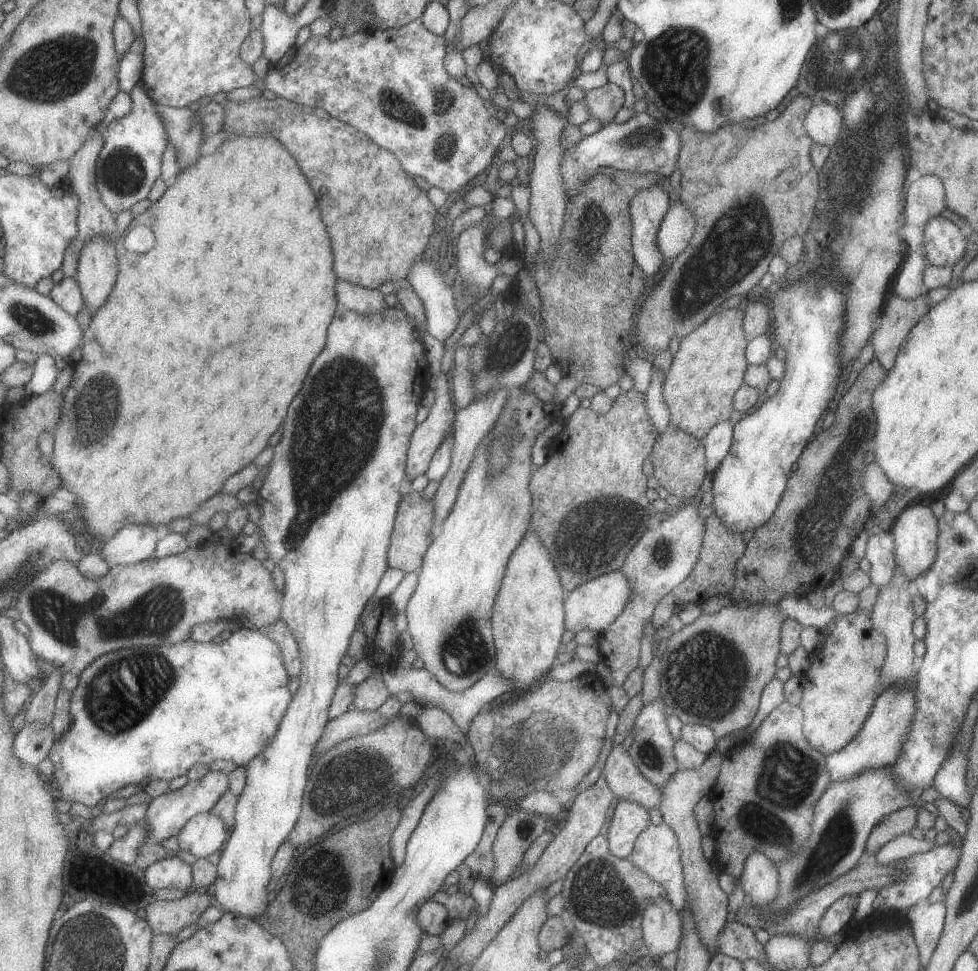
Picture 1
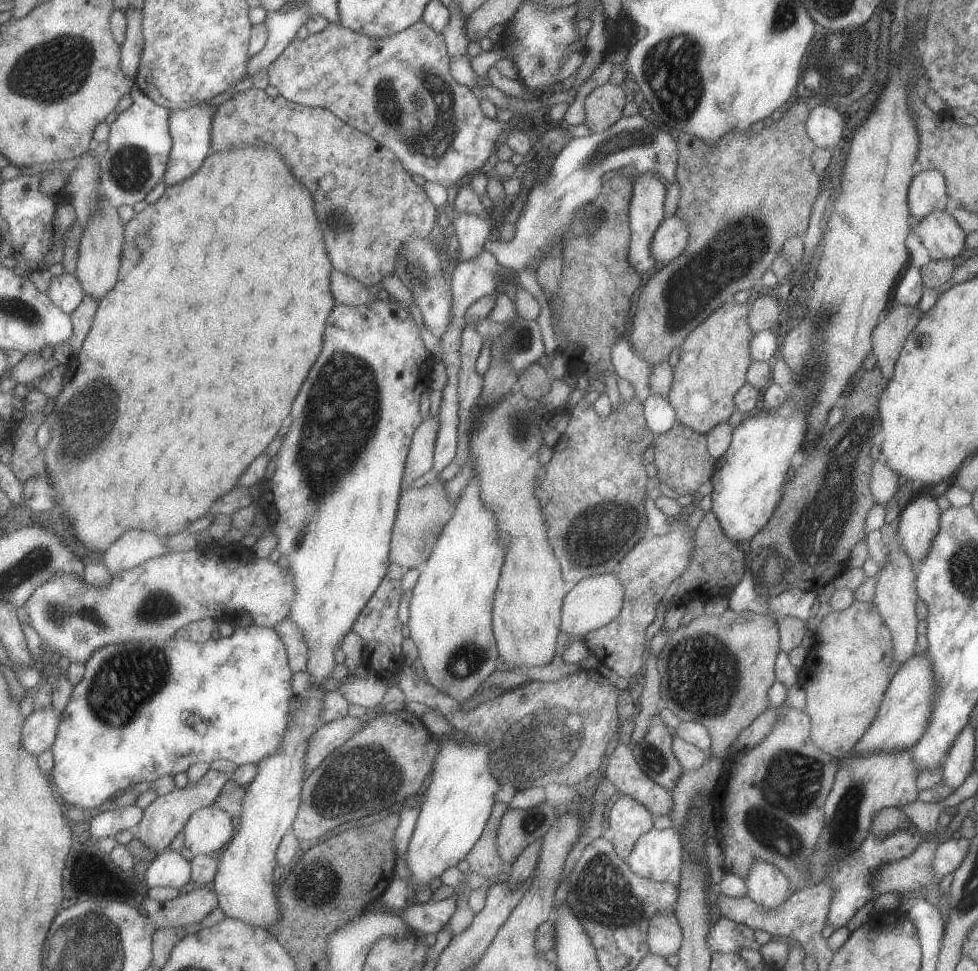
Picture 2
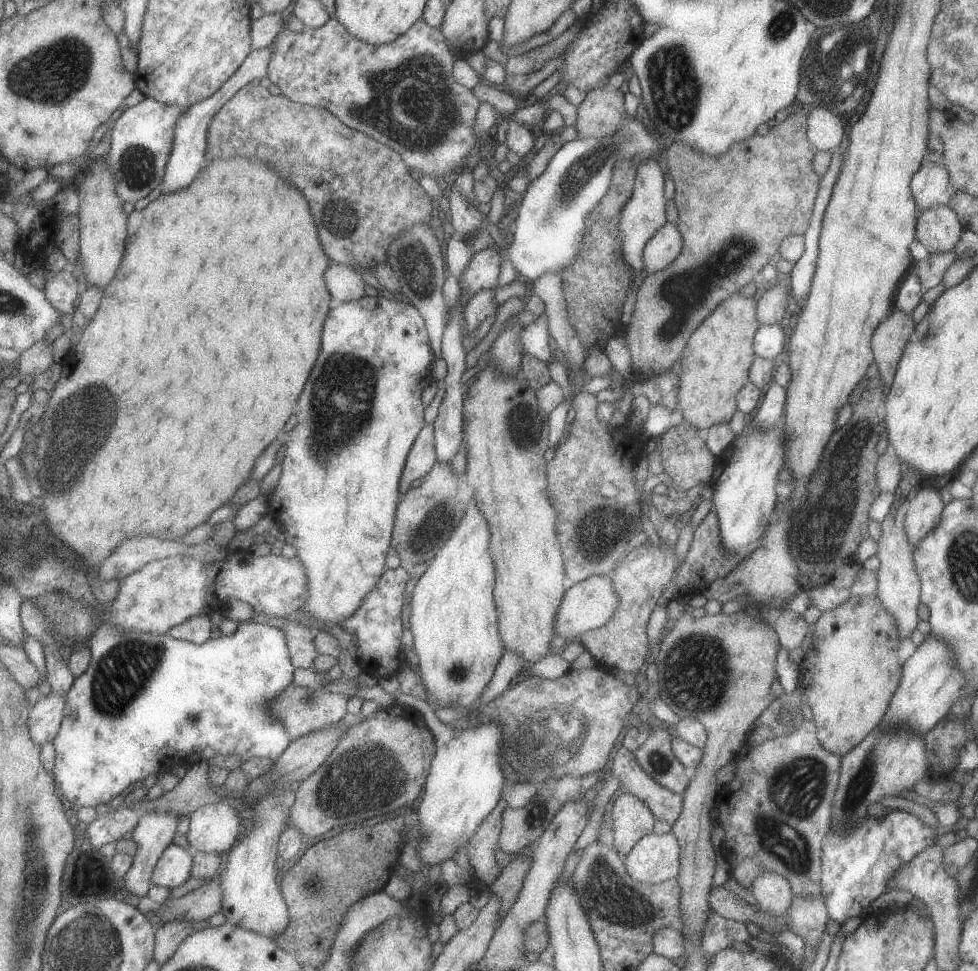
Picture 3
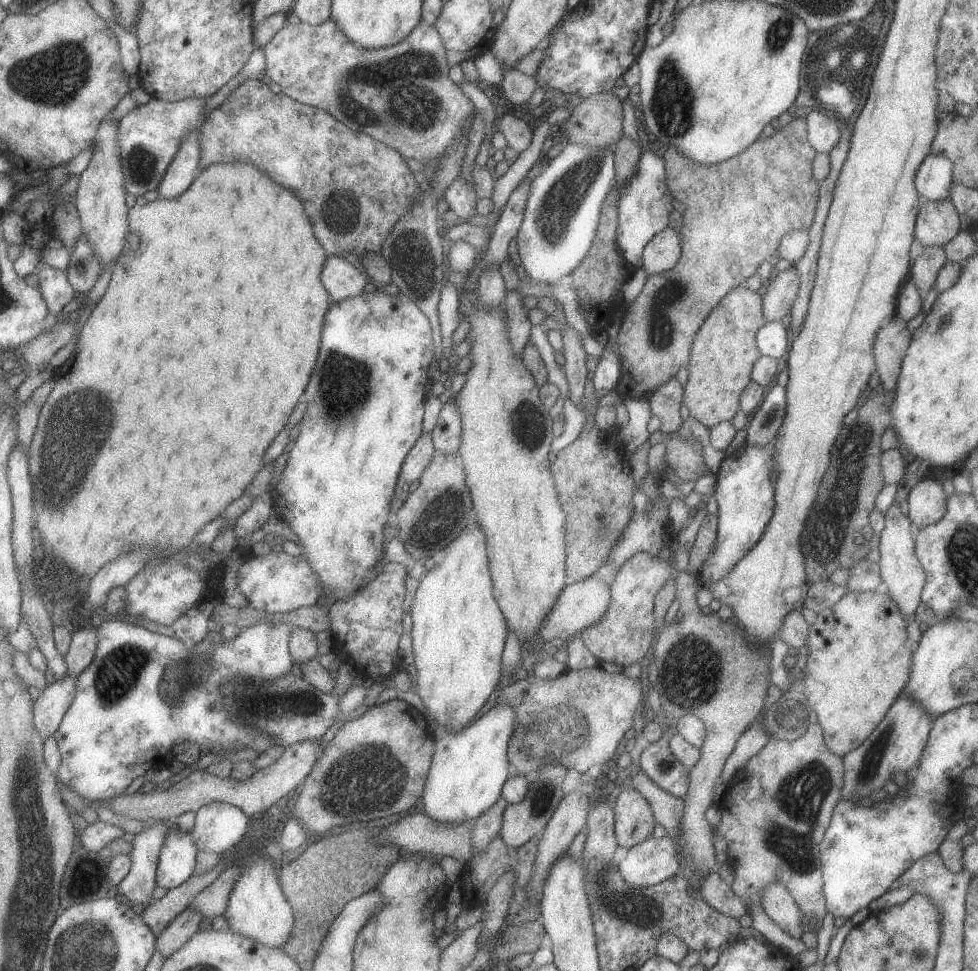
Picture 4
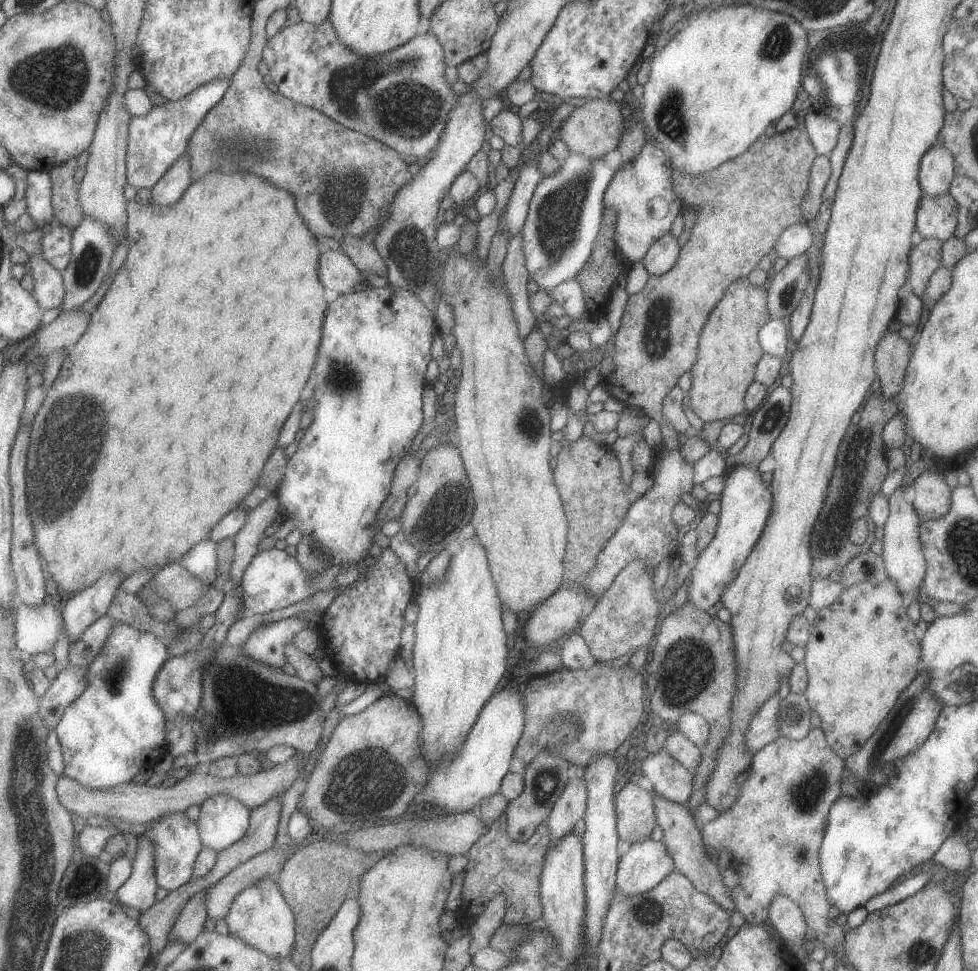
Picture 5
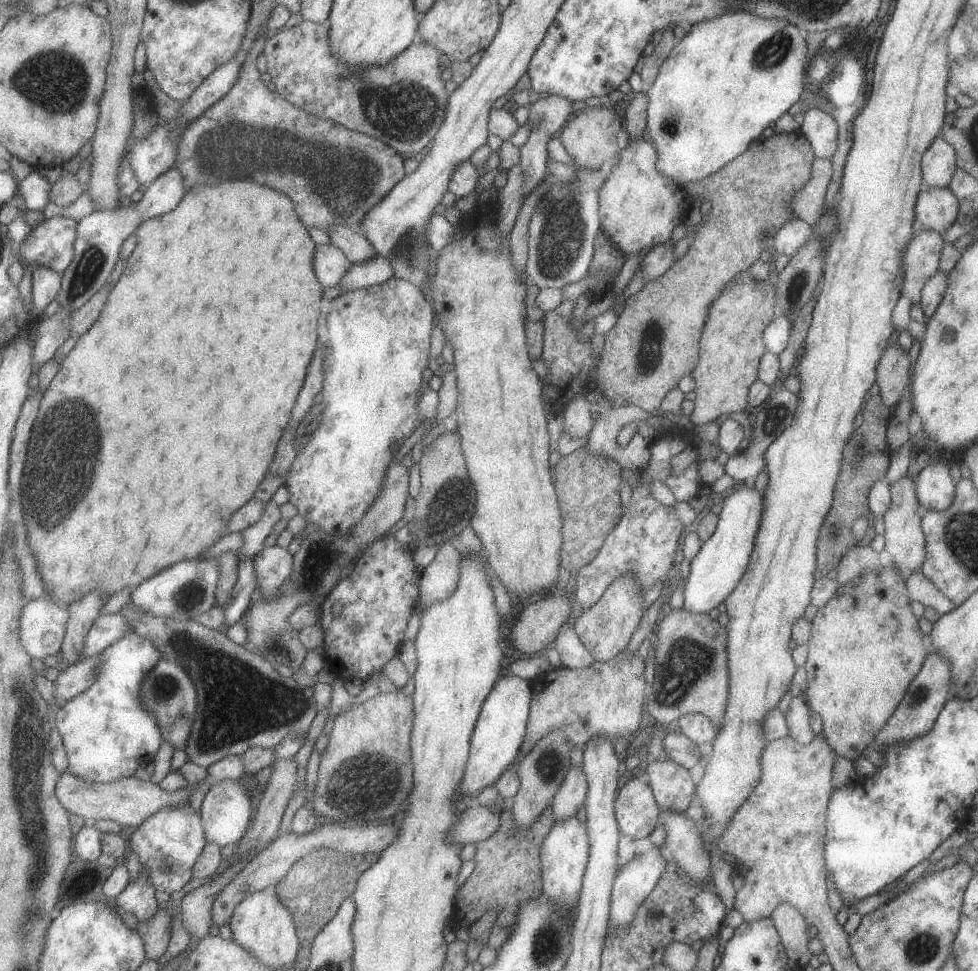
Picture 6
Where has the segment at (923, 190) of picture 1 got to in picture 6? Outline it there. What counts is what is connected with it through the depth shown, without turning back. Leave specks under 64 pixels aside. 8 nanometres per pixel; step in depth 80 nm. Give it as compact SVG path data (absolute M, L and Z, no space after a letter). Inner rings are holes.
M941 136L935 138L921 160L924 186L948 187L957 169L957 154L954 147Z

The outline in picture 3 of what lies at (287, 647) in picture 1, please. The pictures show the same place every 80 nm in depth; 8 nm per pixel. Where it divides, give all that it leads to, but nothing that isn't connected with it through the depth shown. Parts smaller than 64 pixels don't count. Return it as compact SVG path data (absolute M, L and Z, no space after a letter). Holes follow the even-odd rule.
M298 621L287 622L282 628L287 632L295 665L314 670L316 659L321 655L316 644L317 631Z

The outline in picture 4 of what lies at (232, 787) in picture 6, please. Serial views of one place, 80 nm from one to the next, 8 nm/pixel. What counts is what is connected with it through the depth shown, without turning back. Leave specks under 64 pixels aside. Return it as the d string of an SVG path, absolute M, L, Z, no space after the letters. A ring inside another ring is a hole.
M232 803L203 806L196 818L193 835L201 850L222 855L238 846L249 834L252 817Z

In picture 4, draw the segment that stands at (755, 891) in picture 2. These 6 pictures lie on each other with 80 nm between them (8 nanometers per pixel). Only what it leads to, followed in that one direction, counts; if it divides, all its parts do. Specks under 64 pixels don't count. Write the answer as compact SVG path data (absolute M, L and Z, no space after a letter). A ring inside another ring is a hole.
M772 883L763 890L762 894L761 902L765 913L786 934L801 938L805 932L803 912L788 889L782 883Z

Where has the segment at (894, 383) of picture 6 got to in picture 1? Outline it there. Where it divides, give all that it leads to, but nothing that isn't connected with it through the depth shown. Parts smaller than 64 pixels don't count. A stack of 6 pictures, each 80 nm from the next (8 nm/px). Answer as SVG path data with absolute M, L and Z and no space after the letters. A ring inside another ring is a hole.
M893 295L884 313L879 316L878 328L874 330L872 338L873 348L875 350L875 357L880 361L880 364L890 372L895 365L895 358L897 357L900 347L903 346L908 333L916 323L929 311L932 306L927 302L926 295L917 296L914 300L906 300L900 298L898 295Z

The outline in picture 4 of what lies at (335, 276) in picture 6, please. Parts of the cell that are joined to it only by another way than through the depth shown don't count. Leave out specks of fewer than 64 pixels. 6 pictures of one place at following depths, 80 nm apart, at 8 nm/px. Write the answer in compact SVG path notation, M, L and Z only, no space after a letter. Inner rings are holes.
M339 254L329 255L323 281L336 302L361 295L370 282L356 264Z

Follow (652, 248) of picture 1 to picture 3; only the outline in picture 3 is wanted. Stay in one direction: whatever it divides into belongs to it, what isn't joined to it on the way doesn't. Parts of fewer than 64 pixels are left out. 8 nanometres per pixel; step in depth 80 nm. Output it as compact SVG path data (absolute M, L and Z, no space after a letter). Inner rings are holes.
M655 159L638 161L637 175L632 194L621 208L619 216L619 229L621 232L622 252L626 262L636 271L644 269L643 250L646 243L666 223L666 198L664 197L664 182L667 175Z

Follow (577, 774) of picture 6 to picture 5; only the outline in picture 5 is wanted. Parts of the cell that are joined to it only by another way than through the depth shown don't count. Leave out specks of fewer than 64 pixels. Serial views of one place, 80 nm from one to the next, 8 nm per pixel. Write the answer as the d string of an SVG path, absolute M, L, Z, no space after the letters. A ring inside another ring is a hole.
M574 777L568 781L551 815L547 818L551 840L549 847L555 846L557 840L572 831L578 820L584 818L588 802L587 784L585 779Z

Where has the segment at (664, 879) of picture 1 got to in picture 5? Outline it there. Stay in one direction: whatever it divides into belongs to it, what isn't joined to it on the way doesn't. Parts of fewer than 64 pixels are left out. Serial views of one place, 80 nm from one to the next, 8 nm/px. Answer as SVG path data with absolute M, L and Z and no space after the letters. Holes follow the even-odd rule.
M647 839L641 843L632 844L629 852L619 860L616 890L622 895L644 894L665 879L672 871L676 870L673 858L667 853L666 845L661 841Z

